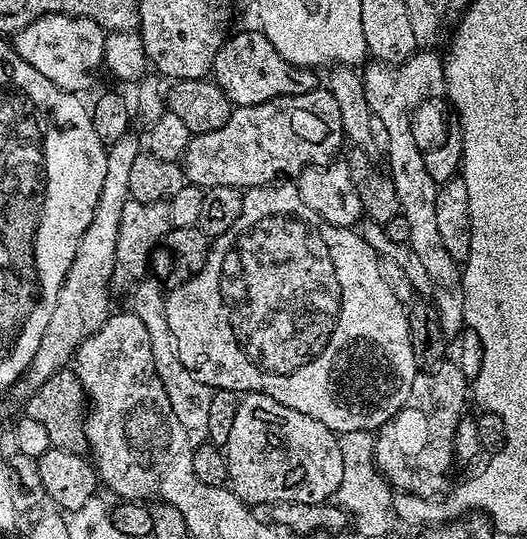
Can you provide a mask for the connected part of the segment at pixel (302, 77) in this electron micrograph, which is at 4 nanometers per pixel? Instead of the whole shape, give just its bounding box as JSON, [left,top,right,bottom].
[211,29,318,106]

